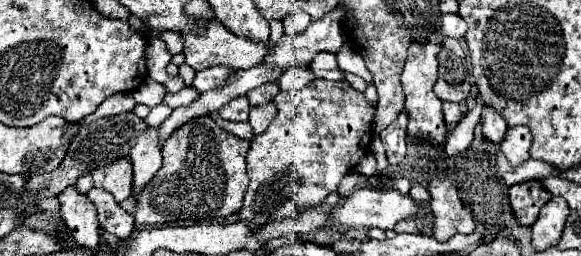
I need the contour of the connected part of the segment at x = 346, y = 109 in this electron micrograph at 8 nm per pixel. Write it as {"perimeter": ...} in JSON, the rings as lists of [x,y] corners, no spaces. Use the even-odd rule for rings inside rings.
{"perimeter":[[[313,80],[297,92],[279,92],[273,102],[279,108],[277,118],[261,136],[251,140],[251,150],[247,154],[247,174],[251,182],[245,192],[243,208],[239,210],[239,220],[249,220],[253,226],[263,226],[265,222],[273,222],[277,218],[289,218],[297,214],[299,208],[323,202],[329,192],[337,190],[343,176],[351,172],[367,154],[367,146],[373,138],[371,130],[375,108],[349,82]]]}

